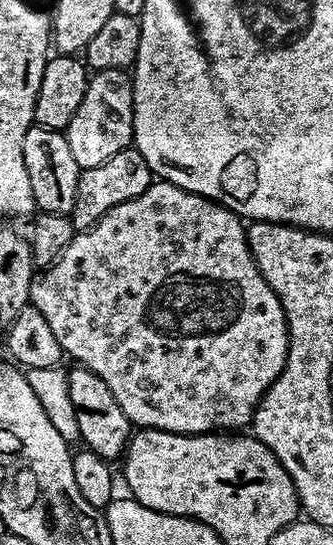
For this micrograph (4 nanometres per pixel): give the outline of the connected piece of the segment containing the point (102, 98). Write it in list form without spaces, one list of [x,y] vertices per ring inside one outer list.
[[[109,68],[96,71],[88,78],[81,105],[77,105],[77,113],[73,113],[65,134],[73,161],[77,161],[80,169],[101,165],[101,161],[113,157],[113,153],[121,153],[121,149],[132,146],[133,95],[126,70]]]

